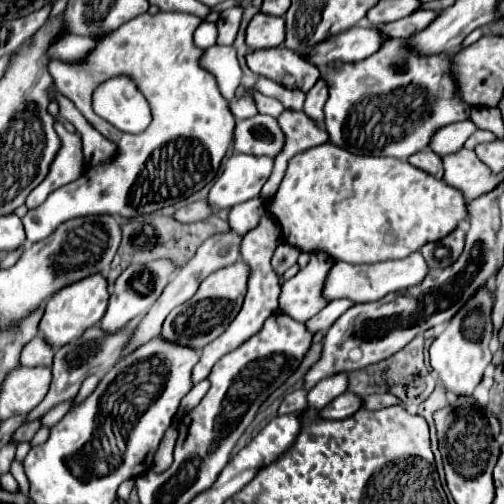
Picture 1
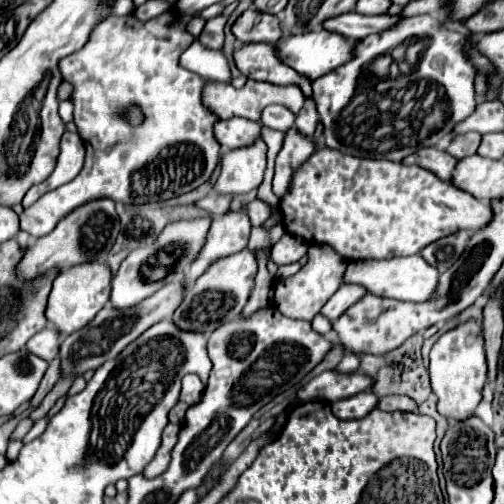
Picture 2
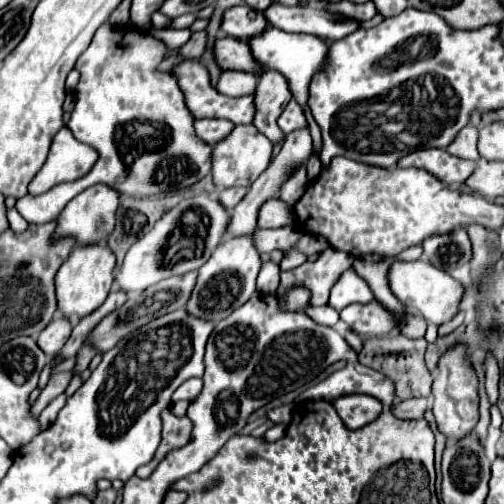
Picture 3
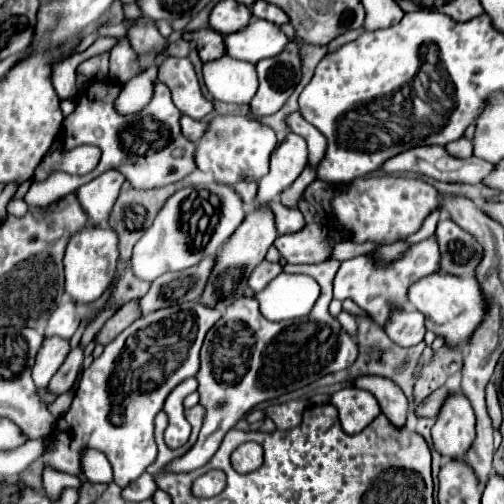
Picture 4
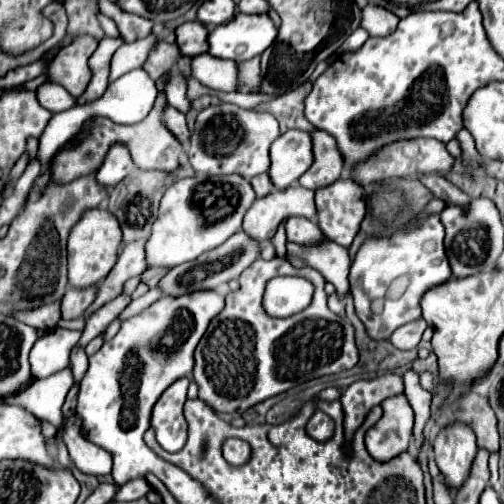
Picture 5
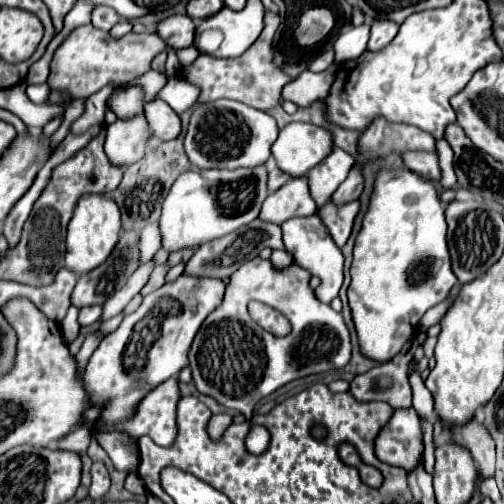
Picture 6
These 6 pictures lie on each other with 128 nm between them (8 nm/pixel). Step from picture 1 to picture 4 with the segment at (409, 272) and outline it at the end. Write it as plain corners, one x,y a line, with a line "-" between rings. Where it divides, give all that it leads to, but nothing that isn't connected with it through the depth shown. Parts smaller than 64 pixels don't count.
434,272
432,276
424,276
424,280
416,280
416,284
408,288
408,302
426,316
426,328
436,336
442,334
450,346
466,344
476,326
482,322
486,310
484,298
480,296
480,286
474,278
462,280
442,272

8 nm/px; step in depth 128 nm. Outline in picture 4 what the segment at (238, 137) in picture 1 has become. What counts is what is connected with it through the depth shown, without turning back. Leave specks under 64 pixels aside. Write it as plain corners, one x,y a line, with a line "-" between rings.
182,116
180,126
182,126
182,134
184,134
188,140
196,142
196,140
200,140
200,136
206,132
208,120
192,120
192,118
188,118
188,116

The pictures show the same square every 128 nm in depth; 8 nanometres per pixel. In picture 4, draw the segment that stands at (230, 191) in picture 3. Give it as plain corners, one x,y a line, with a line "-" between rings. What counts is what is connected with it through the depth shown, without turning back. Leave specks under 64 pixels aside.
242,180
240,184
236,184
236,186
234,186
234,190
236,190
236,194
244,200
244,210
246,210
246,212
250,212
250,210
252,210
252,206
254,206
256,182
246,182
246,180

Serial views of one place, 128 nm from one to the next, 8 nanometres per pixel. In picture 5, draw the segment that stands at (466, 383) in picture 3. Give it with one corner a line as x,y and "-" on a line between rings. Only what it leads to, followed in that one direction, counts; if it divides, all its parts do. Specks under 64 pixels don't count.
450,424
436,434
432,450
440,472
446,476
446,482
454,488
460,488
478,452
476,436
472,436
472,430
464,428
464,424

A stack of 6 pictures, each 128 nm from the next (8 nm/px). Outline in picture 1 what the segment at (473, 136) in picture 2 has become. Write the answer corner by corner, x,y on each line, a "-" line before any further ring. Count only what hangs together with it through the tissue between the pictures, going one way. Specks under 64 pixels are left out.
476,130
468,140
466,140
466,144
464,144
464,148
470,148
470,150
474,150
478,144
482,144
482,142
492,142
492,140
498,140
492,132
486,132
486,130

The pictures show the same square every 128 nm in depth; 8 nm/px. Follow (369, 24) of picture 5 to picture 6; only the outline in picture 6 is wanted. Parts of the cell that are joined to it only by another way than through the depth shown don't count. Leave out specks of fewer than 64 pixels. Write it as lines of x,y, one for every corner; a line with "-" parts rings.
372,20
368,50
382,50
386,44
392,42
396,32
398,32
398,24
392,24
392,20

